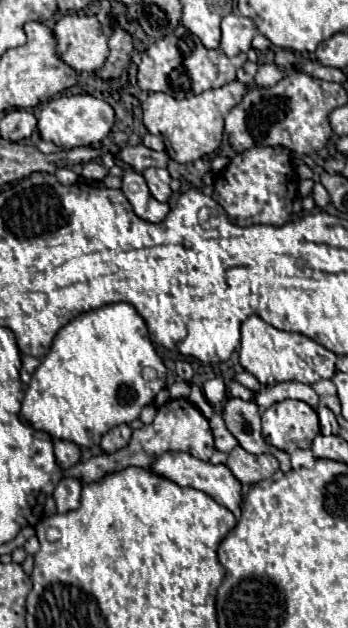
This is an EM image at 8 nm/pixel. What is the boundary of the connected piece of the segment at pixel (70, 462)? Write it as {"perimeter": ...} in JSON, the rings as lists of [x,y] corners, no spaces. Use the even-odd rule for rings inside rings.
{"perimeter":[[[54,441],[54,455],[62,469],[70,469],[80,461],[80,447],[72,441]]]}

